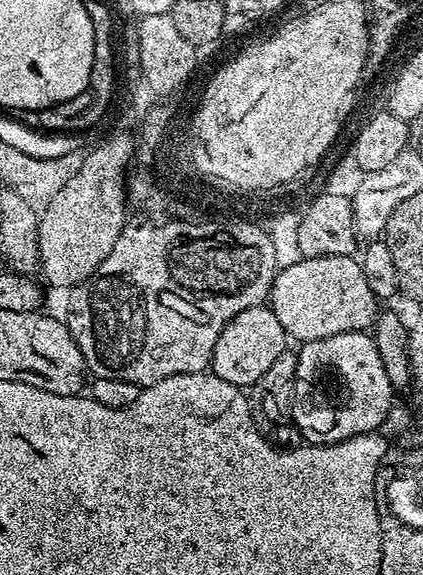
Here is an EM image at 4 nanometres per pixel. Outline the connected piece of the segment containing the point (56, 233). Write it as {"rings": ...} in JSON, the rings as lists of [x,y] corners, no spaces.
{"rings":[[[115,136],[108,144],[100,148],[91,148],[87,153],[81,170],[69,182],[62,186],[57,194],[46,201],[47,209],[39,216],[39,263],[42,279],[55,288],[70,290],[76,284],[89,280],[97,270],[97,266],[113,250],[113,242],[123,233],[128,223],[129,203],[127,196],[129,169],[133,164],[133,140],[130,136]]]}

